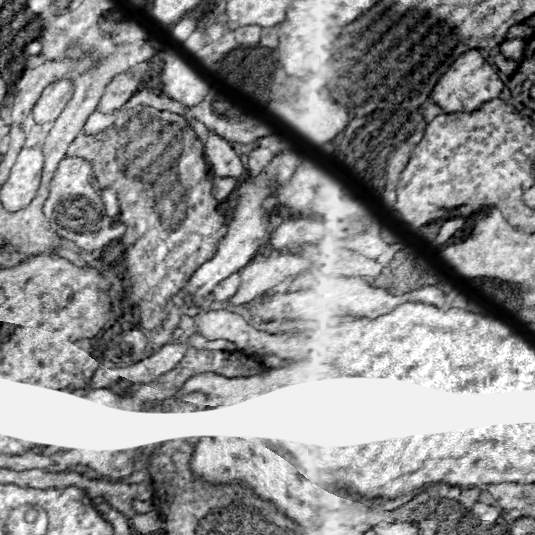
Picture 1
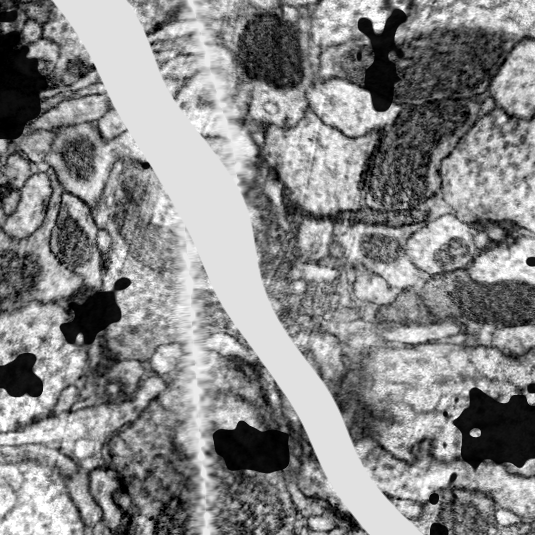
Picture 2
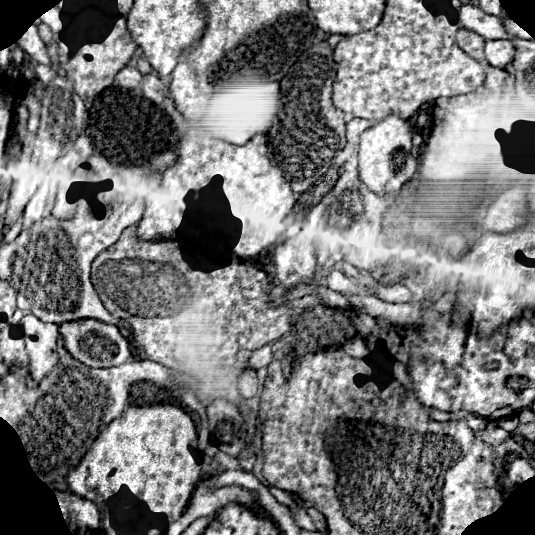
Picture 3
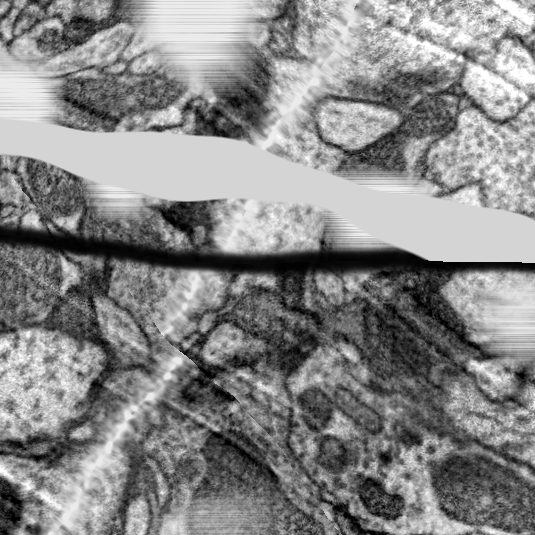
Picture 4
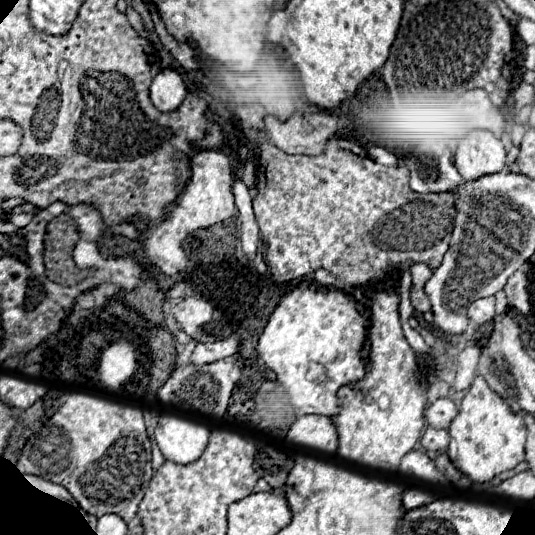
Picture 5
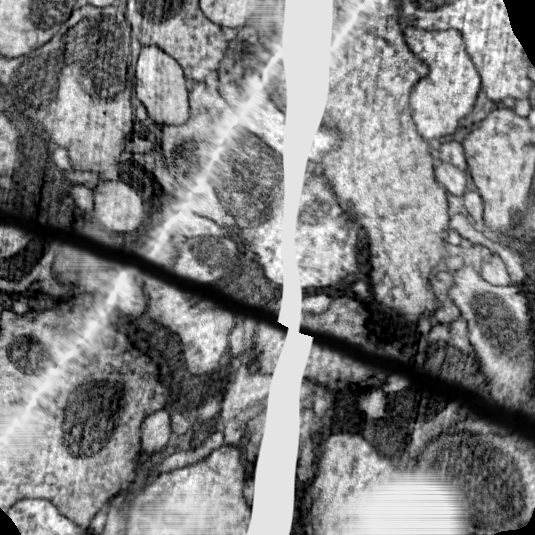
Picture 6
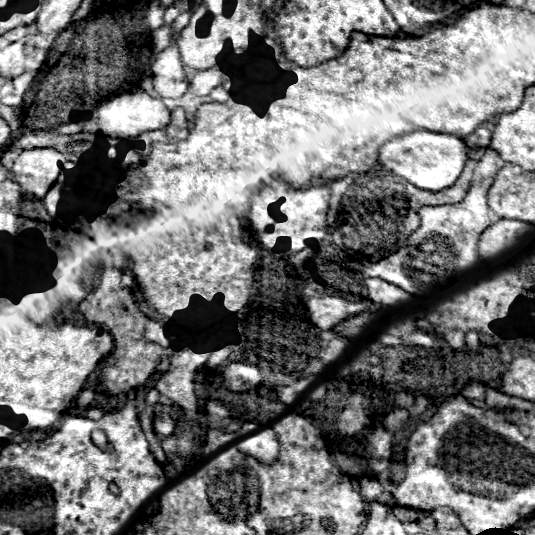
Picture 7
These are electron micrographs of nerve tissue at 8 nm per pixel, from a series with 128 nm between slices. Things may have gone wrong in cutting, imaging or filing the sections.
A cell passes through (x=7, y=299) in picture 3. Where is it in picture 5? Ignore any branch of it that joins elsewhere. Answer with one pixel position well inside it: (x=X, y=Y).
(x=534, y=159)

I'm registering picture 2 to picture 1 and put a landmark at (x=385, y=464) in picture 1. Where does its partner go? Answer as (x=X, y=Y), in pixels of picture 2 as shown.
(x=411, y=439)

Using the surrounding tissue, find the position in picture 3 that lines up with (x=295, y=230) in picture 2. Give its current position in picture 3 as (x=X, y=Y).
(x=271, y=263)

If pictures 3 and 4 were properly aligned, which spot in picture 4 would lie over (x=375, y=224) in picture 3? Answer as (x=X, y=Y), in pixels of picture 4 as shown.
(x=378, y=279)

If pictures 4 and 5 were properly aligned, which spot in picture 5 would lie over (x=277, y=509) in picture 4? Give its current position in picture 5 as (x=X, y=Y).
(x=83, y=148)

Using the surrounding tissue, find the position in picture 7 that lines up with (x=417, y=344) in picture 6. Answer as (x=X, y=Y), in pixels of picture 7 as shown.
(x=150, y=190)

